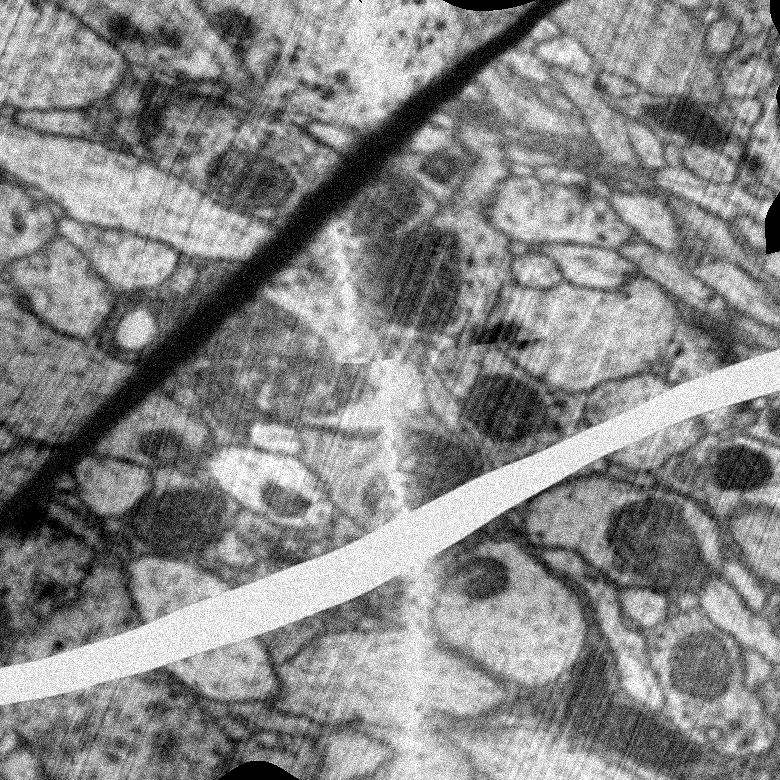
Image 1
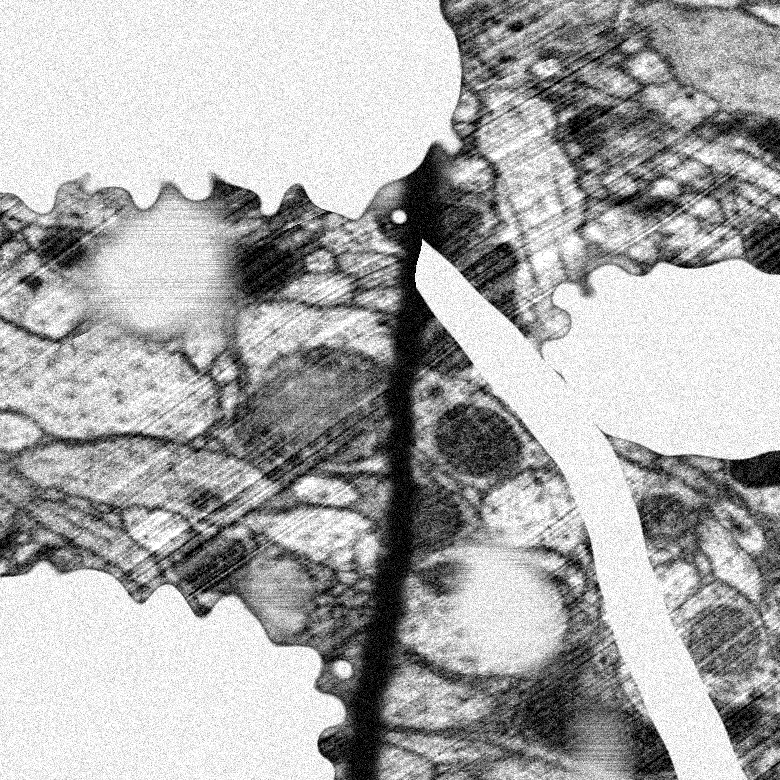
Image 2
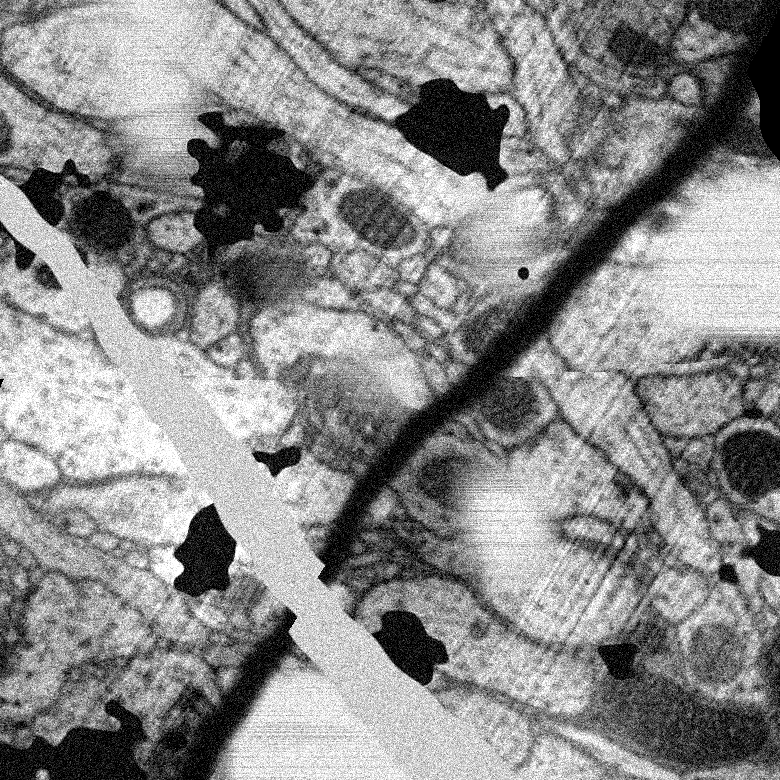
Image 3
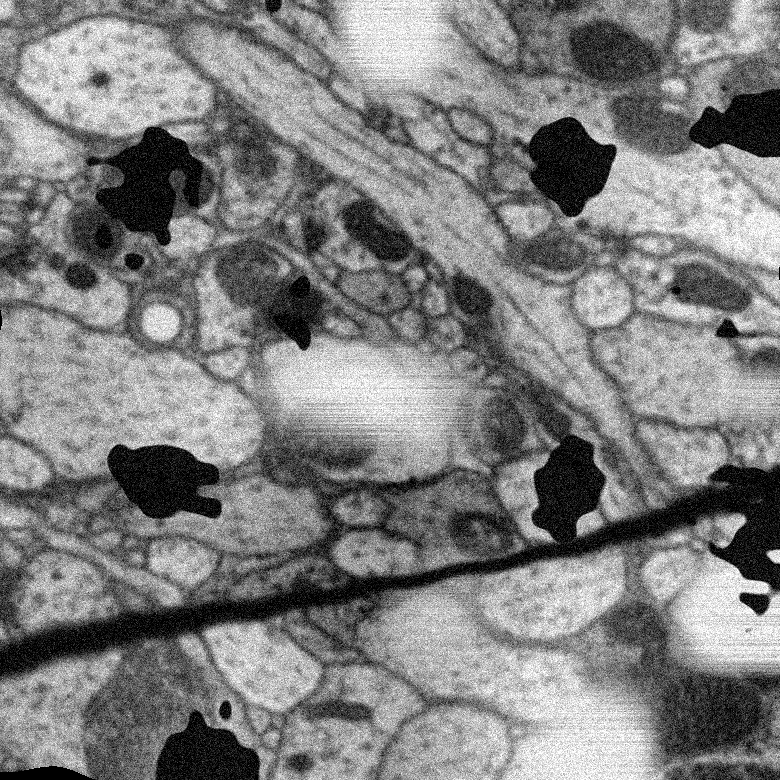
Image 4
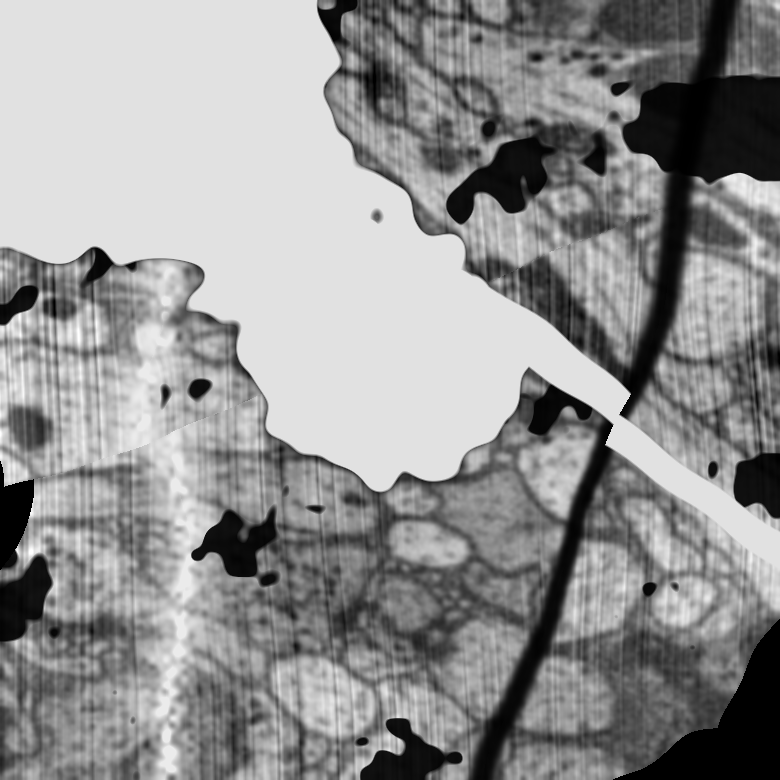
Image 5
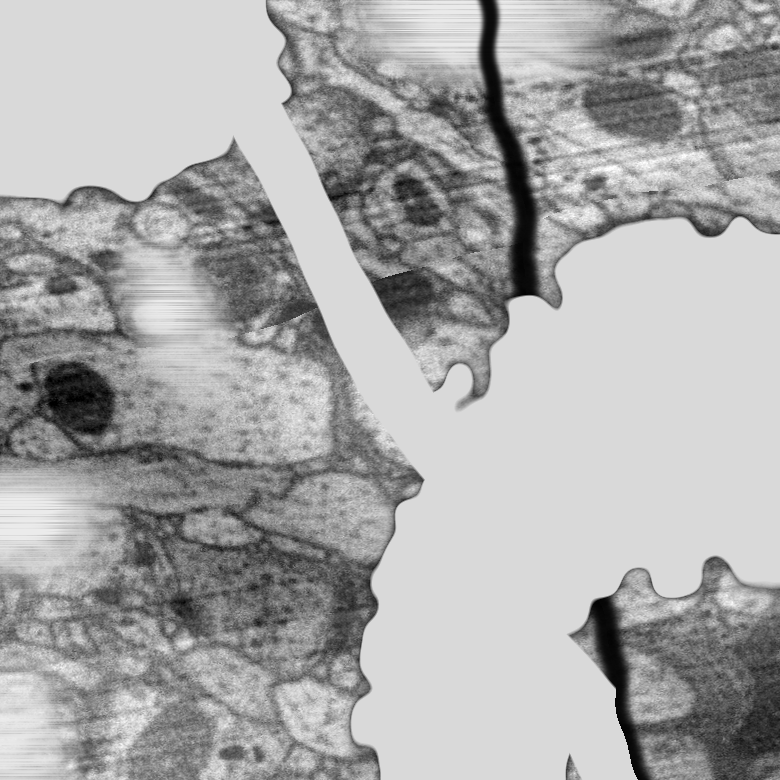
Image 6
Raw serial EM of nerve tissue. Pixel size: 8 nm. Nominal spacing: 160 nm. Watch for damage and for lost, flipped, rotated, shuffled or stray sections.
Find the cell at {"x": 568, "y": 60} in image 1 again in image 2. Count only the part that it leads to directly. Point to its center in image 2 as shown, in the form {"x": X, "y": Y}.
{"x": 650, "y": 69}

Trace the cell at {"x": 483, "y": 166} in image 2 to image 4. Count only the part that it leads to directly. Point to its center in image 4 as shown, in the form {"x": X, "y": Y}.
{"x": 522, "y": 221}

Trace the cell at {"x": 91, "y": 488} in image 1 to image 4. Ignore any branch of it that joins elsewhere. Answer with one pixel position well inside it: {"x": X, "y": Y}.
{"x": 188, "y": 563}

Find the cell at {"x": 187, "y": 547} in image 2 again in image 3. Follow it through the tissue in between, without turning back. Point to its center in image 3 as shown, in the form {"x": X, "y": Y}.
{"x": 240, "y": 585}

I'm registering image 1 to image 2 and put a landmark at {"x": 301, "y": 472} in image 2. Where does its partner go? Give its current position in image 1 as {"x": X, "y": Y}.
{"x": 275, "y": 426}

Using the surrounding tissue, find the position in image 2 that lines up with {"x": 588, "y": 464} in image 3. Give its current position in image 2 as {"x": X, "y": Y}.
{"x": 556, "y": 487}

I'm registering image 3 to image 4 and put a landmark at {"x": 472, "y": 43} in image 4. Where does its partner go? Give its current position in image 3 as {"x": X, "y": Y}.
{"x": 498, "y": 23}

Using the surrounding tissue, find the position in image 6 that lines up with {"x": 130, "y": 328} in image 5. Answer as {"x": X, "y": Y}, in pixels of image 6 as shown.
{"x": 117, "y": 305}

